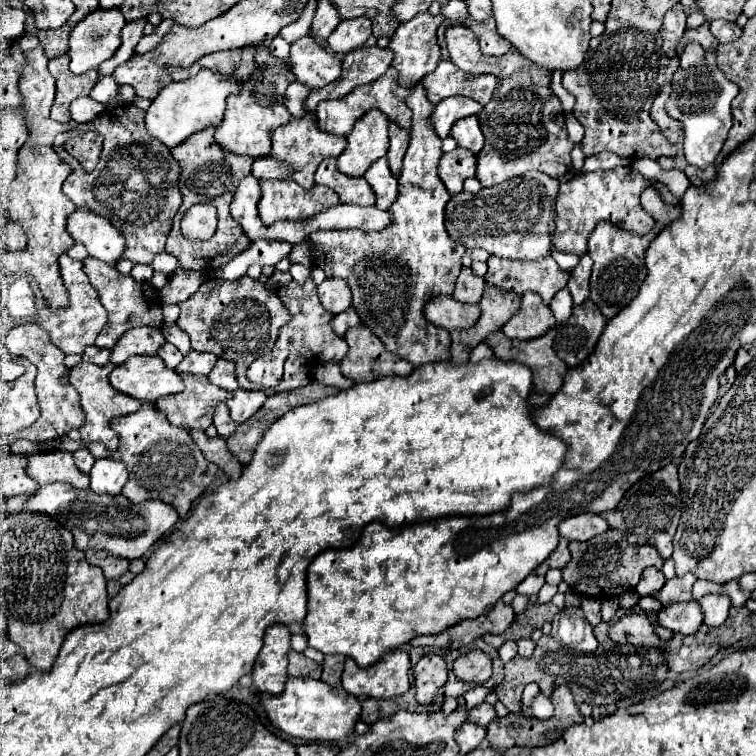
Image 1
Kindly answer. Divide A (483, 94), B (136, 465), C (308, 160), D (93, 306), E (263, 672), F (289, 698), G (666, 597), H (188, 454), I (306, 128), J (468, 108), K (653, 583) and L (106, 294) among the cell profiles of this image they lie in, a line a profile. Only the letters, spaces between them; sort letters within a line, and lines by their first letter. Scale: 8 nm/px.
A
B H
C I
D
E
F
G
J
K
L

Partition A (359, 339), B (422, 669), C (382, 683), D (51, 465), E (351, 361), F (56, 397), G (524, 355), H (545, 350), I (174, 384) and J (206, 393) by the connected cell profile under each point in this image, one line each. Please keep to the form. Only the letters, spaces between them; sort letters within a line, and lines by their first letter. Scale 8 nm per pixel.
A E
B
C
D
F
G H
I
J

